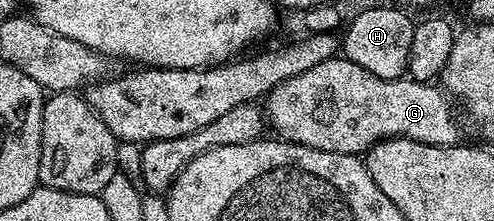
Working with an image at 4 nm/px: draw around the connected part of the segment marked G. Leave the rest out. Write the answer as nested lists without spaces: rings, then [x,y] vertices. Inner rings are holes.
[[[344,56],[323,60],[323,64],[315,64],[315,68],[307,68],[307,72],[279,84],[267,95],[268,102],[268,125],[272,129],[274,126],[284,141],[298,142],[301,146],[319,148],[323,152],[361,156],[377,142],[385,142],[388,138],[410,138],[432,146],[456,146],[459,142],[454,103],[440,85],[432,81],[419,82],[410,76],[375,76],[375,72],[367,72],[367,68]]]

